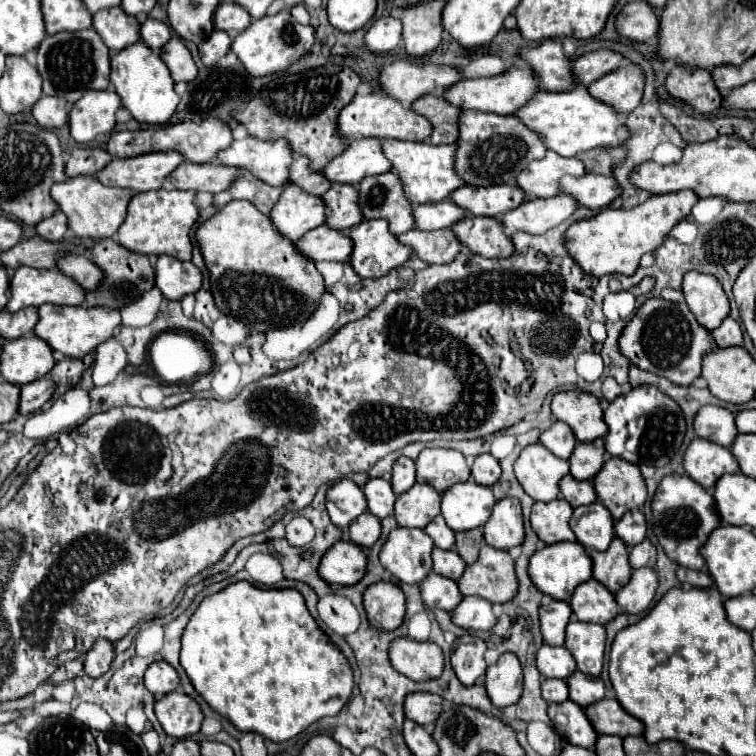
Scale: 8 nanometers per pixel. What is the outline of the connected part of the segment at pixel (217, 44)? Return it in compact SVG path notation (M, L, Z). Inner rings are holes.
M214 30L210 38L206 38L198 48L200 48L200 58L204 66L214 66L222 56L228 54L232 44L232 38L222 32L222 30Z

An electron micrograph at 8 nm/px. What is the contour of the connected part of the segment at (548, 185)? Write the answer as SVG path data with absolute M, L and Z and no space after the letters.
M546 152L542 160L528 164L528 168L516 176L516 184L526 194L536 198L550 198L558 194L558 180L564 174L580 178L586 174L586 168L578 158L564 158L556 152Z

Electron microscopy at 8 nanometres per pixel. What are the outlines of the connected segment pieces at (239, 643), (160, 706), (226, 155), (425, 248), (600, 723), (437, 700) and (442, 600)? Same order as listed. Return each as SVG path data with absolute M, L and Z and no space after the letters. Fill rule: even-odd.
M246 580L236 582L236 584L230 584L224 590L220 590L218 594L206 596L200 602L198 610L194 612L194 616L190 618L190 622L188 622L188 626L184 628L184 634L182 634L180 664L184 666L184 670L186 670L188 678L190 678L190 682L194 684L194 688L202 694L202 698L210 704L212 710L216 710L220 716L228 718L238 730L242 730L242 732L258 732L258 734L262 734L264 738L268 738L272 742L290 740L296 734L300 734L302 730L306 730L312 722L316 722L316 720L320 720L324 716L336 716L346 706L348 698L352 696L352 688L354 688L354 674L352 674L352 668L348 664L348 658L318 628L316 620L310 616L310 612L306 608L306 602L304 602L302 594L298 590L292 590L292 588L284 588L284 590L262 590L262 588L256 588L254 584L250 584Z
M170 692L156 702L156 718L168 736L184 738L182 734L200 732L204 714L194 698L184 692Z
M248 136L242 140L234 140L226 150L218 152L216 158L224 166L248 170L254 178L262 180L268 186L288 184L286 168L290 166L292 154L290 146L286 146L284 140L264 142Z
M450 228L438 230L438 232L410 230L406 234L400 234L398 240L404 246L408 246L426 264L446 264L462 248L458 240L454 240L454 234L450 232Z
M604 698L586 708L588 720L594 724L598 734L616 734L620 738L640 736L644 732L644 724L628 714L616 698Z
M430 692L410 694L404 702L404 712L416 724L434 724L444 710L444 698Z
M428 574L420 584L420 592L422 592L424 604L446 610L446 612L452 612L464 598L454 580L438 574Z

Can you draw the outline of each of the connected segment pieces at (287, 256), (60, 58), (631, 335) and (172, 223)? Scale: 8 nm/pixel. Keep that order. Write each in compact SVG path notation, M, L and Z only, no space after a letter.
M234 200L202 222L196 240L210 272L210 290L218 310L258 332L308 320L326 292L324 278L314 262L306 260L294 248L294 242L278 236L270 218L262 216L248 200Z
M94 28L80 32L58 32L46 36L38 48L38 72L44 80L44 94L76 102L88 90L108 90L110 50Z
M662 298L646 300L620 336L620 352L638 368L668 378L674 384L690 386L702 370L702 358L718 346L712 334L696 320L686 304L672 304Z
M154 190L134 194L128 202L128 216L124 224L118 228L118 242L130 252L136 250L186 250L186 252L142 252L148 256L168 254L178 260L190 260L192 242L190 242L190 226L198 218L198 208L194 206L194 192L182 190Z

